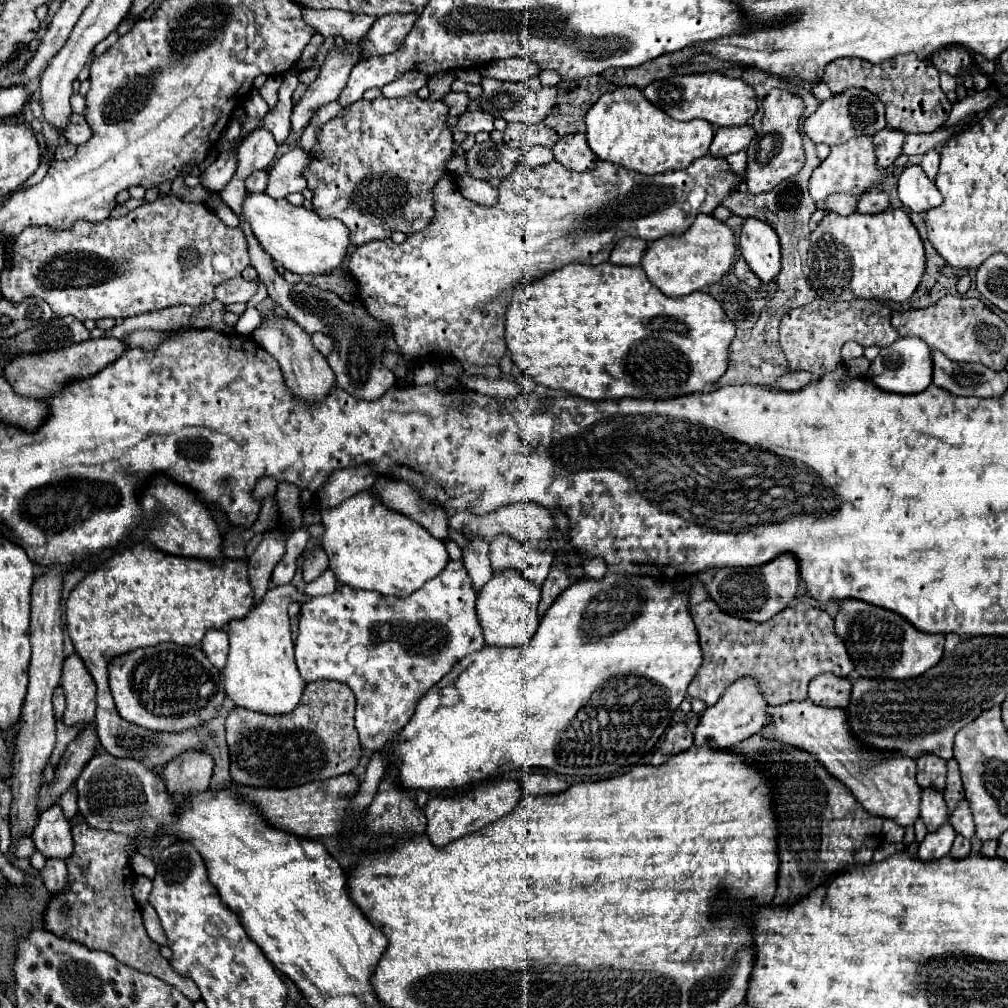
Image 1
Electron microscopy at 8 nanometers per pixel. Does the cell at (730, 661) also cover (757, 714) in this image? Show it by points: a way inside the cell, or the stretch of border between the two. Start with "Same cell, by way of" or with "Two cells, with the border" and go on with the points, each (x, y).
Two cells, with the border (708, 707), (716, 704), (725, 693), (725, 690), (735, 680), (747, 676), (756, 676), (759, 679), (762, 691), (770, 705)

